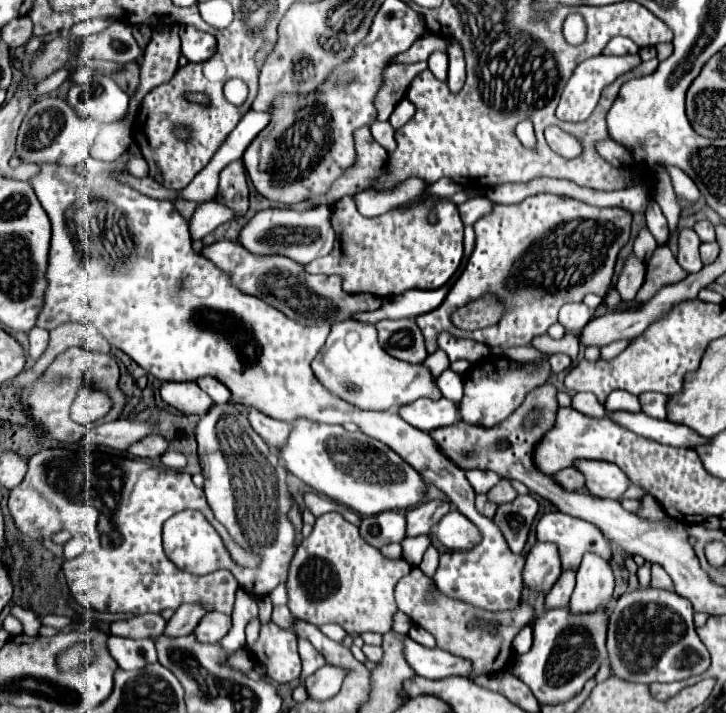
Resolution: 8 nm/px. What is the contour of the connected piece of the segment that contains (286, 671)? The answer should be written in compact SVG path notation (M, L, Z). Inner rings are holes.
M274 621L260 627L258 641L252 645L252 657L264 665L268 677L276 683L290 683L300 677L298 637L292 629L282 629Z

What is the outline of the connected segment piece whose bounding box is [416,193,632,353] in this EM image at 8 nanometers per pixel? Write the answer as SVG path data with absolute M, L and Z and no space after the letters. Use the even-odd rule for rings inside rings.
M532 195L516 205L492 205L492 213L474 223L476 247L458 277L456 285L448 291L440 309L416 317L422 329L428 353L434 353L436 337L446 331L458 339L474 339L488 347L518 347L530 345L532 337L548 331L558 319L558 309L570 301L582 301L586 293L604 297L612 283L614 267L620 249L630 239L632 213L618 207L590 207L582 201L564 195ZM486 291L496 293L506 301L508 313L502 321L488 329L460 331L450 323L450 313L466 305Z

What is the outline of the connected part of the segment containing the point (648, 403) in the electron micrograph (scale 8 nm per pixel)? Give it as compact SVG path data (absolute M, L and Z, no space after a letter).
M644 393L644 395L640 395L642 411L650 417L666 419L666 399L668 397L662 393Z

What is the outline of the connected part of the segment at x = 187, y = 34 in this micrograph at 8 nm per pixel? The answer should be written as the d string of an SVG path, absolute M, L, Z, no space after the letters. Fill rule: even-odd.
M180 27L182 55L192 63L204 63L216 53L216 39L210 33L198 31L196 27Z

